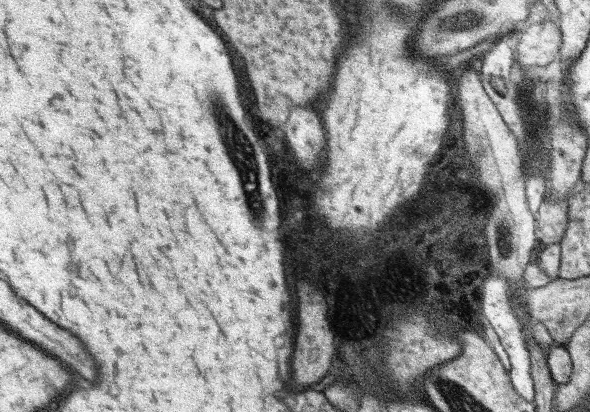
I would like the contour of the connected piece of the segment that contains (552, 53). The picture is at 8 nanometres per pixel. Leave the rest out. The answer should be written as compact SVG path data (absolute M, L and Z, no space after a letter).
M549 20L527 25L525 29L511 29L516 36L514 50L515 64L528 64L532 67L547 67L557 60L561 45L557 22Z

